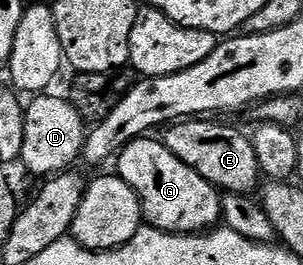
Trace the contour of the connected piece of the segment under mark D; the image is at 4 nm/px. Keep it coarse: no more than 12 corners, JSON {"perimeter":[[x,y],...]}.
{"perimeter":[[64,96],[25,105],[20,164],[41,179],[81,156],[87,123]]}

